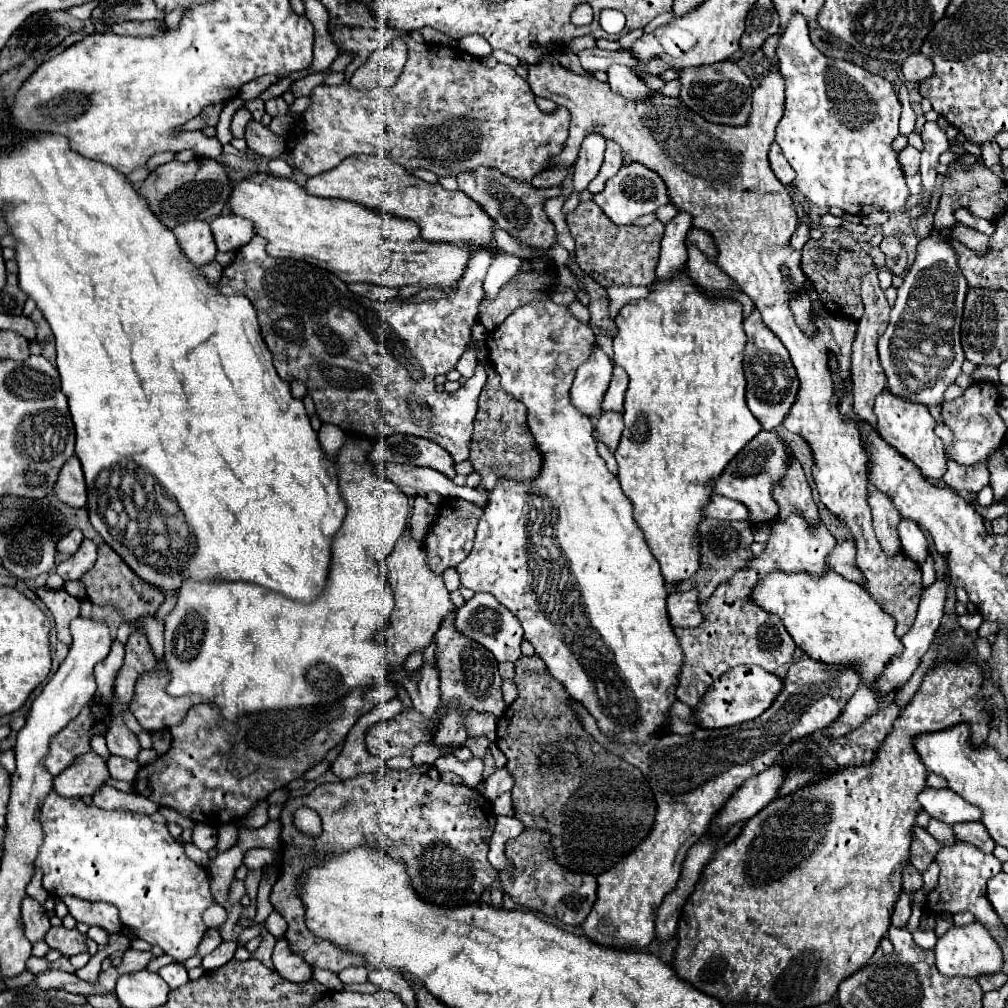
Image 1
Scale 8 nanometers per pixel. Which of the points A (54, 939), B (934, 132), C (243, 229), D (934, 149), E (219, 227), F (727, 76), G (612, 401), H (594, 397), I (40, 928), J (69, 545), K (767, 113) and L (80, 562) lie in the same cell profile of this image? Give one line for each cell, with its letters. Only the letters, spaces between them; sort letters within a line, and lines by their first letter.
A
B D
C E
F
G
H
I
J
K
L

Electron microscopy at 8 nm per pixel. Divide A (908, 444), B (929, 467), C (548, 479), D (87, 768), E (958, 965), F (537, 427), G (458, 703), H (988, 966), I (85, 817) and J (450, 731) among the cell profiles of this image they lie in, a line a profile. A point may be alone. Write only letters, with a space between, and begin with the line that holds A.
A B
C F
D
E H
G J
I

